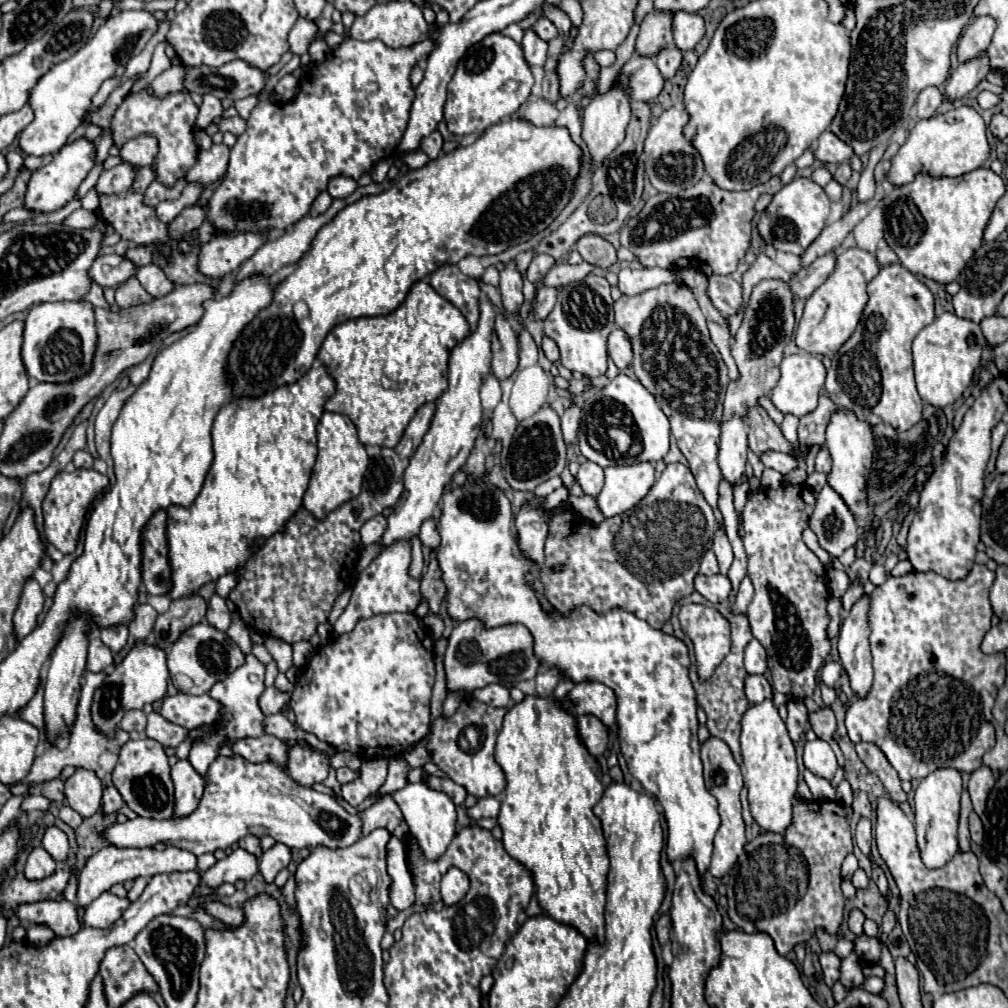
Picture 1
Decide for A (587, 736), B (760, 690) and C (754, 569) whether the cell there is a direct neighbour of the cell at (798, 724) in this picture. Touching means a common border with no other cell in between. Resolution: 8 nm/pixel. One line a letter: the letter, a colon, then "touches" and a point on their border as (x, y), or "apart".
A: apart
B: apart
C: touches (795, 699)

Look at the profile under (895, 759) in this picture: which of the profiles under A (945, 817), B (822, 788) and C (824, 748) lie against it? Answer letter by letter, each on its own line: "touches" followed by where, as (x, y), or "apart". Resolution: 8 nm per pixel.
A: touches (939, 768)
B: apart
C: apart

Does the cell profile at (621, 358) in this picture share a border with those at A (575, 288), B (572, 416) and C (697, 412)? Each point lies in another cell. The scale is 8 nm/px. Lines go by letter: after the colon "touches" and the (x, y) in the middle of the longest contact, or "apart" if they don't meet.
A: touches (607, 343)
B: apart
C: touches (629, 341)

